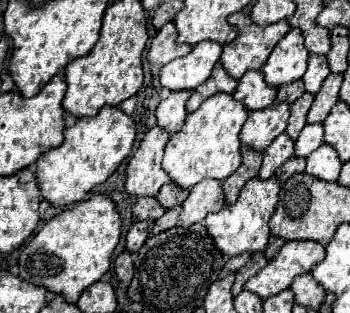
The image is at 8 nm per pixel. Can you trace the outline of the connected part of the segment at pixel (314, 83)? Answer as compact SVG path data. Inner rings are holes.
M311 54L309 56L309 68L307 72L303 74L303 82L305 82L305 90L317 94L323 80L329 76L329 64L325 64L325 56L317 56L317 54Z

